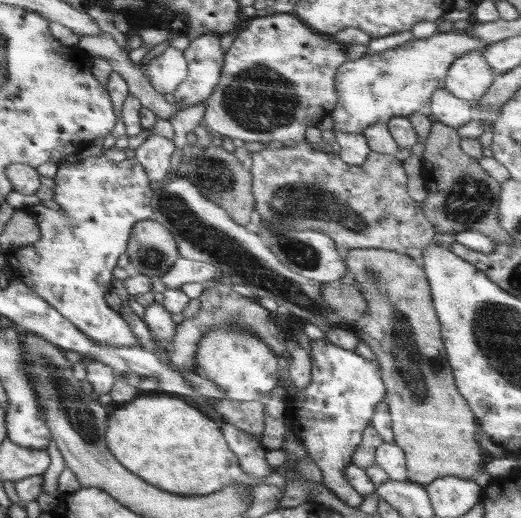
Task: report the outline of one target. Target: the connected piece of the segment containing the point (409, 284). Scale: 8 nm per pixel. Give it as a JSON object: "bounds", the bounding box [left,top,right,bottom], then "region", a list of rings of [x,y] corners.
{"bounds":[343,248,483,485],"region":[[[381,248],[352,249],[344,254],[343,259],[367,303],[367,312],[353,322],[354,334],[373,350],[379,361],[386,388],[384,401],[392,418],[394,443],[404,450],[406,456],[406,480],[426,485],[442,476],[473,478],[481,472],[483,462],[481,446],[475,442],[475,416],[455,388],[439,319],[432,303],[430,284],[423,267],[406,254]]]}

